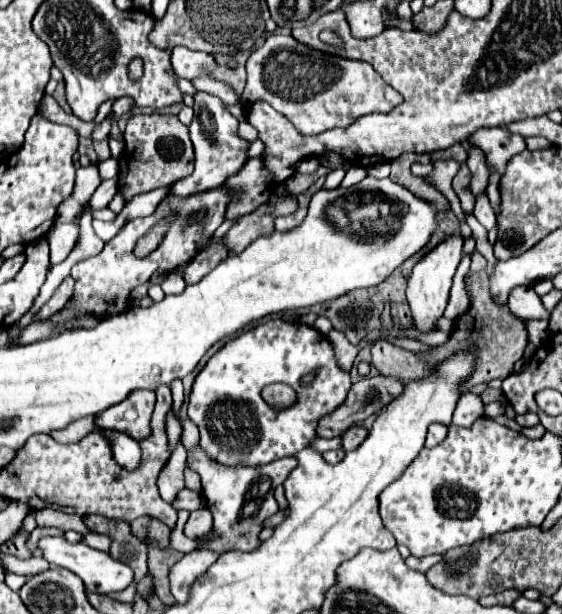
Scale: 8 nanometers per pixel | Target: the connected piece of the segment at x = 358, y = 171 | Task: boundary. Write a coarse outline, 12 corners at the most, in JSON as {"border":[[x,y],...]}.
{"border":[[353,164],[347,170],[340,186],[352,187],[362,181],[367,171]]}

